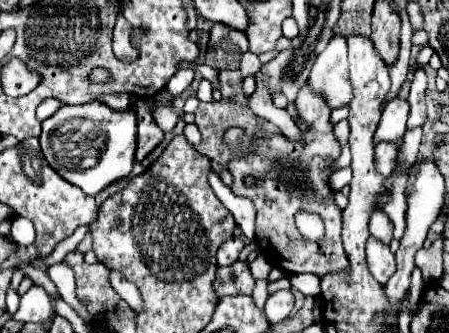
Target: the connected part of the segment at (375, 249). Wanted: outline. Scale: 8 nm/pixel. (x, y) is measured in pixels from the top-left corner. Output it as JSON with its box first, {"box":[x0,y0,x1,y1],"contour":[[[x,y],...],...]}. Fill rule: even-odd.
{"box":[367,236,395,284],"contour":[[[373,236],[367,242],[367,264],[369,264],[369,272],[373,274],[375,280],[379,280],[379,284],[387,284],[387,278],[391,278],[391,274],[395,274],[395,256],[389,250],[387,244],[375,240]]]}

